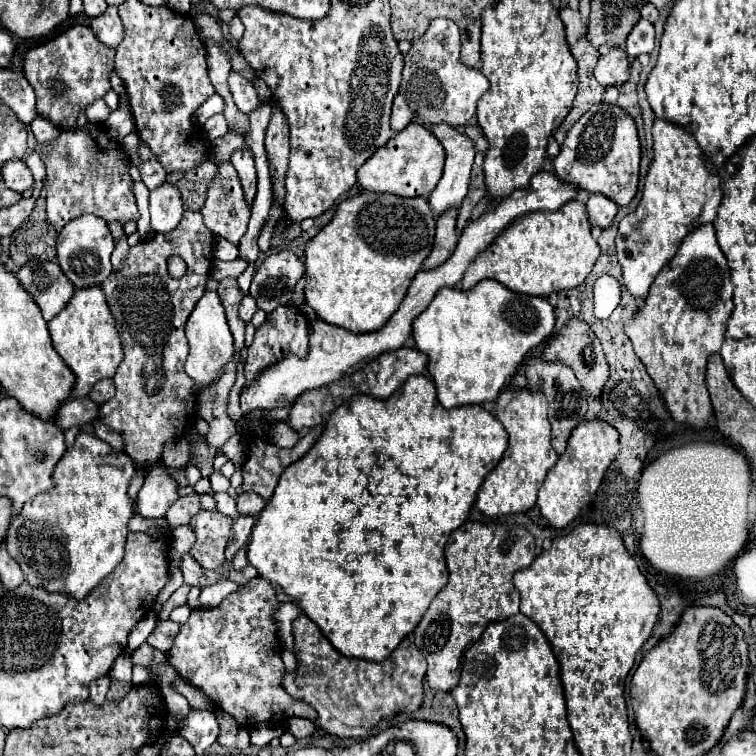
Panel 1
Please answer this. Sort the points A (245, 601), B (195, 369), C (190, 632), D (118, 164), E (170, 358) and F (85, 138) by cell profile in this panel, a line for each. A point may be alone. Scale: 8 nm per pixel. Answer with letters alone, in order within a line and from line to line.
A C
B
D F
E

